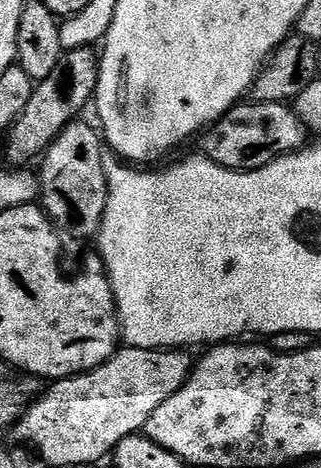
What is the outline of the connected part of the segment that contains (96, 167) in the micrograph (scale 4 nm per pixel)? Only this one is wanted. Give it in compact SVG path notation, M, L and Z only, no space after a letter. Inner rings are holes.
M81 121L70 122L40 159L39 202L45 213L60 229L62 226L63 229L85 238L88 234L96 235L101 229L109 195L109 175L102 135ZM101 146L103 151L101 151Z

